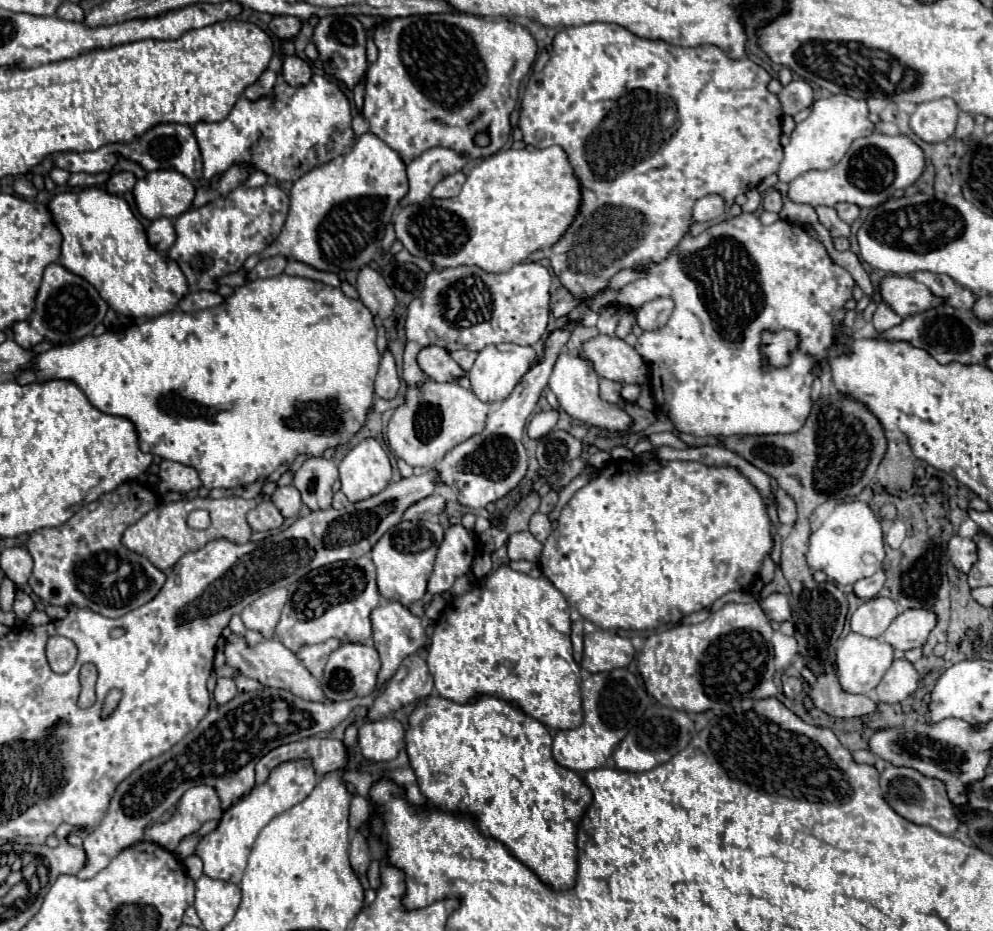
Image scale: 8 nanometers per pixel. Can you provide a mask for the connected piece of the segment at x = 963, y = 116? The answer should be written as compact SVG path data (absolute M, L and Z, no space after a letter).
M959 113L959 121L957 121L957 129L955 129L955 139L967 139L973 133L973 117L969 113Z

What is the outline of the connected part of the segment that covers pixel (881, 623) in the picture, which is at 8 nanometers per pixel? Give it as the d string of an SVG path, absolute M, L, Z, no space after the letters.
M869 599L861 603L857 611L851 615L851 631L863 637L881 637L897 615L899 609L891 599Z

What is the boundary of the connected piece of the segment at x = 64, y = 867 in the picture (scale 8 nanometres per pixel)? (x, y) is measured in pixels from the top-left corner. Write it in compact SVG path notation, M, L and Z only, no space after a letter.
M61 841L61 845L55 849L51 849L47 845L11 845L11 843L5 845L3 849L5 851L13 849L17 853L29 851L35 855L43 855L43 859L47 861L47 867L49 867L49 883L55 883L55 879L63 873L77 875L81 871L81 867L85 865L85 851L81 847L69 845L67 841Z

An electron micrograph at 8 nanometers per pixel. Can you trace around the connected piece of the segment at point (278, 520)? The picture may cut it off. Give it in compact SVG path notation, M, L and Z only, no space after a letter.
M261 501L249 515L249 525L253 531L269 531L283 525L283 515L277 511L277 507L271 501Z

